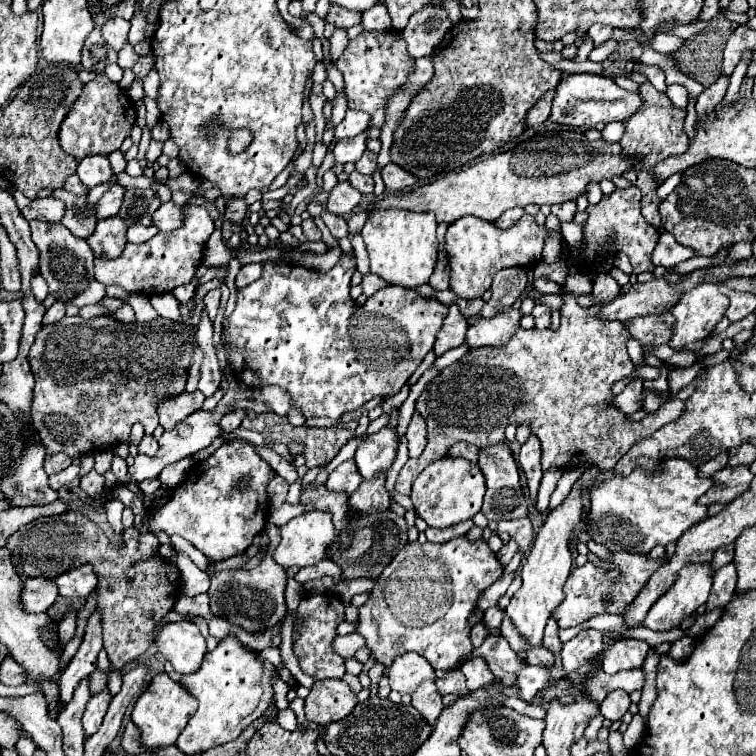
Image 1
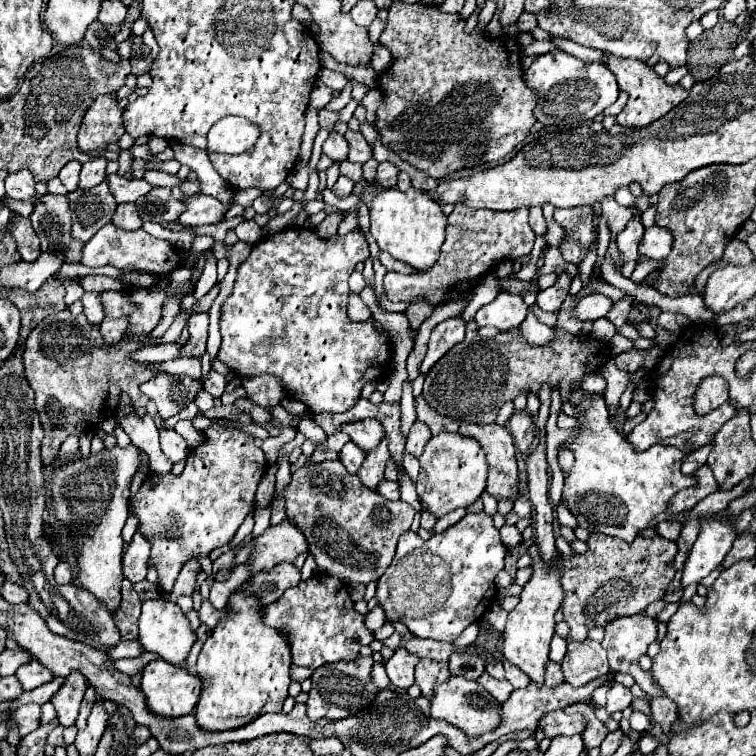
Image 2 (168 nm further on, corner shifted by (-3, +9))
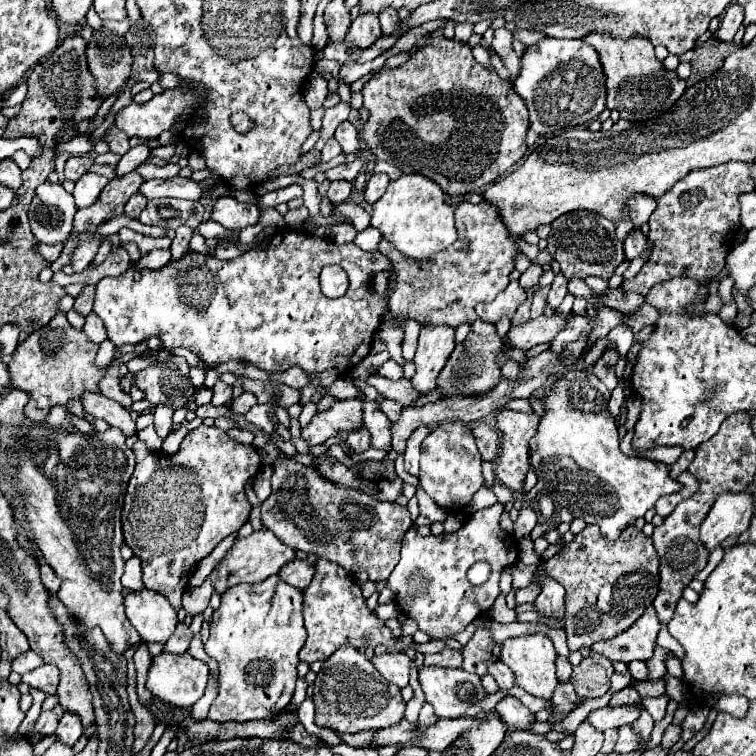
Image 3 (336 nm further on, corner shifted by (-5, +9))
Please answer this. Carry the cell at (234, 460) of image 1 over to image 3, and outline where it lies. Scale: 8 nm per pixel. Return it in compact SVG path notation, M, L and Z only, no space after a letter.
M199 426L191 430L181 442L177 454L153 452L141 440L135 442L133 452L137 466L129 480L123 504L123 540L141 560L143 584L161 592L175 610L181 610L181 596L187 588L191 568L203 560L223 538L237 532L249 518L251 504L245 494L245 484L259 472L259 454L253 446L231 440L215 426Z

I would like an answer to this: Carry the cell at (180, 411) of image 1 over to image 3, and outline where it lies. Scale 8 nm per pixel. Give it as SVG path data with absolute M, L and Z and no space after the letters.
M171 356L137 372L135 384L147 394L145 398L151 404L167 404L175 410L183 408L195 392L189 380L189 364L181 356Z

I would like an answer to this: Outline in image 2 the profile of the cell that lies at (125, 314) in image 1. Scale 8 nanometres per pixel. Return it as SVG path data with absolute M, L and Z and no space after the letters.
M121 316L117 320L103 320L101 322L101 334L105 338L105 344L117 344L123 336L125 336L125 330L129 326L129 318Z

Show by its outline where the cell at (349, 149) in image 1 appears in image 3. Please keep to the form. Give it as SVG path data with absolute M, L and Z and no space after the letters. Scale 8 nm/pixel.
M331 138L331 140L325 144L325 148L321 150L321 162L329 162L331 158L335 158L335 156L339 156L339 154L341 154L341 146L337 144L335 138Z

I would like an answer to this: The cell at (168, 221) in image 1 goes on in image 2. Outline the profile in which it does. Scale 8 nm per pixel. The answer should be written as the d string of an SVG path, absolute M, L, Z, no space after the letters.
M205 194L187 196L181 202L185 202L185 212L181 212L179 222L191 224L191 226L217 224L223 218L223 214L229 210L229 206L223 206L217 198L205 196Z

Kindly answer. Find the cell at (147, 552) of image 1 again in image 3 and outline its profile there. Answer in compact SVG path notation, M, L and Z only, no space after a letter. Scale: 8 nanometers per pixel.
M131 558L125 562L125 572L123 572L123 586L129 590L137 590L143 588L143 580L141 580L141 562L139 558Z

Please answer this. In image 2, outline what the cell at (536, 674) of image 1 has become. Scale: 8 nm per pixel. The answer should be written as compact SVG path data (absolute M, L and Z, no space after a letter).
M505 662L505 678L513 684L513 688L527 688L531 682L529 682L529 676L525 676L525 672L521 672L521 668L517 668L515 664L509 664Z

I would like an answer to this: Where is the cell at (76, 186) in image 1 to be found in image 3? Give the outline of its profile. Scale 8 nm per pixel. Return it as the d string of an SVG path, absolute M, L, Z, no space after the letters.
M71 156L67 160L67 164L65 164L65 178L77 182L89 170L91 164L93 164L93 158L91 156L75 156L75 158Z

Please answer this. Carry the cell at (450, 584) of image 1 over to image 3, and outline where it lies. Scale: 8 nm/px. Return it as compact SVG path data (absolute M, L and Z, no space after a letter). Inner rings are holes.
M495 504L485 510L477 510L455 534L421 536L415 528L409 528L403 546L401 560L391 572L387 586L395 592L395 602L401 612L419 624L419 630L427 632L433 640L449 638L455 632L465 630L481 612L487 612L499 596L499 576L503 568L517 562L517 540L513 534L499 528L497 516L501 516L503 504ZM475 562L487 562L491 576L485 584L473 586L467 580L467 570Z

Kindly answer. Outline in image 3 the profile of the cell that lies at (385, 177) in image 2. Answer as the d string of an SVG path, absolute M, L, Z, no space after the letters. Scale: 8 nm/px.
M373 174L363 190L363 196L369 204L375 204L383 194L385 194L385 188L389 184L389 176L387 174Z

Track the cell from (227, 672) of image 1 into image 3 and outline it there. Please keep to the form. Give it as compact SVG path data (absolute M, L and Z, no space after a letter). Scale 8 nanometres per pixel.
M269 576L259 584L239 584L225 590L221 596L221 606L211 618L211 636L205 642L205 652L219 662L219 694L211 704L209 720L219 724L265 720L281 712L291 702L297 680L299 650L307 638L301 602L301 590L289 586L279 576Z

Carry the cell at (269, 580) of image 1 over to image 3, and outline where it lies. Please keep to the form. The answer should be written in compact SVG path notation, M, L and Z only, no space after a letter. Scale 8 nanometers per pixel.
M299 558L285 564L279 572L283 582L287 582L287 584L299 588L299 590L305 590L309 586L313 574L315 574L315 564L311 564L307 560L299 560Z

